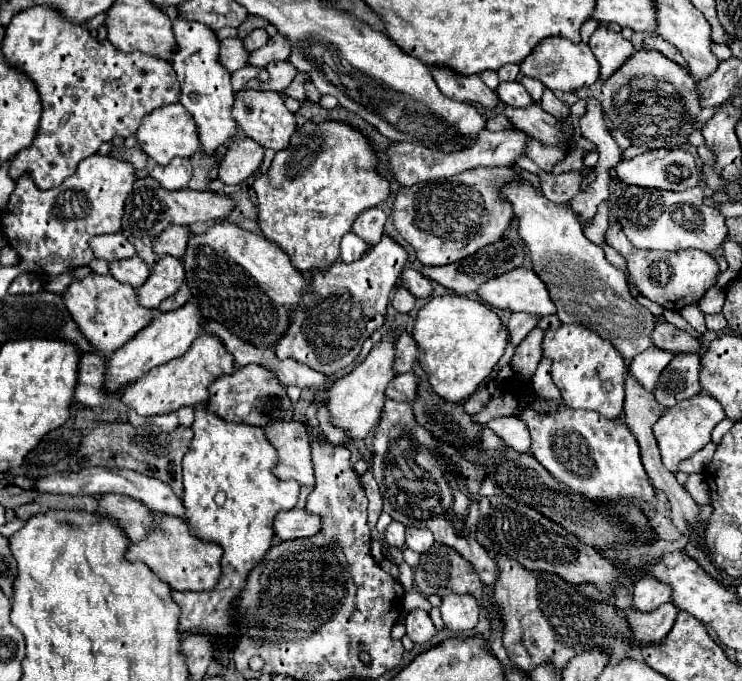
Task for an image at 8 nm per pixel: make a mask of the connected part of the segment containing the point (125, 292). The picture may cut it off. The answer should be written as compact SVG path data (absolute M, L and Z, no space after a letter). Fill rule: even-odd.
M89 274L83 280L73 282L65 290L63 300L83 336L103 356L111 356L113 352L117 352L153 320L153 310L139 304L137 290L129 284L117 282L113 276Z

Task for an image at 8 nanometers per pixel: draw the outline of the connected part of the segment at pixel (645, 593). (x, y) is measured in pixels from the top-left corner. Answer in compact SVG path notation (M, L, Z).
M641 578L635 582L633 588L633 602L637 606L637 610L641 612L653 612L657 610L661 604L671 600L671 588L663 582L657 582L653 578Z

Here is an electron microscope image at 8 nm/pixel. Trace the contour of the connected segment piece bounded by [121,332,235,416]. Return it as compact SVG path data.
M213 334L197 336L197 342L189 348L187 354L149 370L145 376L135 380L131 386L123 390L123 402L131 406L141 416L157 416L169 414L183 406L199 406L209 398L209 386L223 374L231 374L235 370L235 360L227 352L225 344Z

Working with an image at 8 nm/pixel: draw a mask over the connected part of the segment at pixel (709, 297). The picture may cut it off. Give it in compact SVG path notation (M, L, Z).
M713 286L713 288L709 288L709 292L703 296L703 300L699 302L699 306L701 306L701 310L703 310L705 314L717 314L717 312L721 312L723 302L725 302L725 290L723 290L721 286Z

